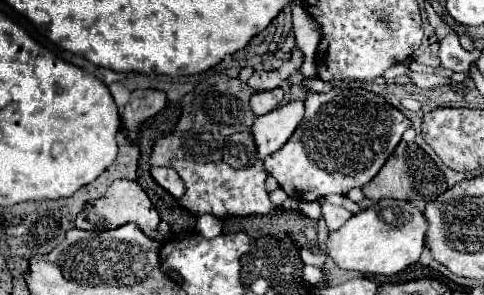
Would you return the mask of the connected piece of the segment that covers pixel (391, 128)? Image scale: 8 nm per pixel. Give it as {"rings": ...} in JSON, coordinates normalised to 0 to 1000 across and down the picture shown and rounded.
{"rings":[[[682,305],[674,319],[636,312],[632,319],[632,386],[599,475],[570,508],[566,522],[550,529],[545,569],[562,590],[579,637],[607,678],[640,685],[657,678],[674,658],[719,658],[723,637],[748,637],[760,624],[814,515],[818,488],[831,475],[831,454],[851,427],[851,414],[810,353],[802,353],[789,325],[760,312],[760,305]]]}

